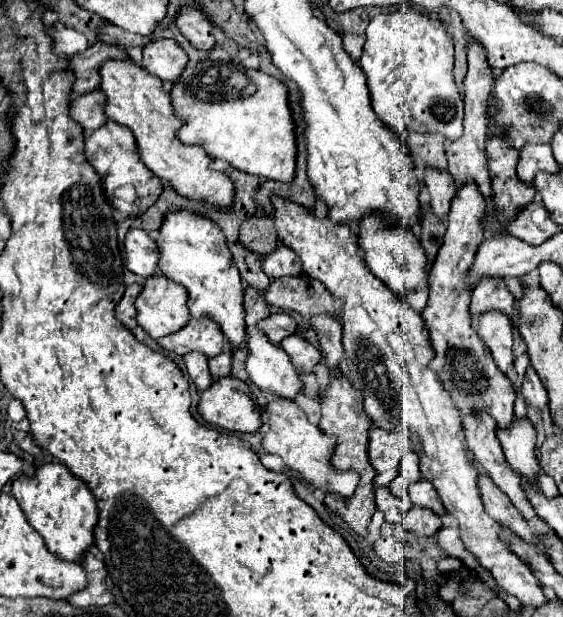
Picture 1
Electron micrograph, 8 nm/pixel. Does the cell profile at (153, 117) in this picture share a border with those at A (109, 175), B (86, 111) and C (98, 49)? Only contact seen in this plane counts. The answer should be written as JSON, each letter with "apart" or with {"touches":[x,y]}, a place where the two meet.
{"A":{"touches":[138,149]},"B":{"touches":[104,103]},"C":{"touches":[102,64]}}

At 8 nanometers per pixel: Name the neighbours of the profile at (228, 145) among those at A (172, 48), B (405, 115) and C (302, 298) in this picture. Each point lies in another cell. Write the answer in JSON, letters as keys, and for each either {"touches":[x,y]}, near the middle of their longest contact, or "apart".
{"A":{"touches":[180,73]},"B":"apart","C":"apart"}

